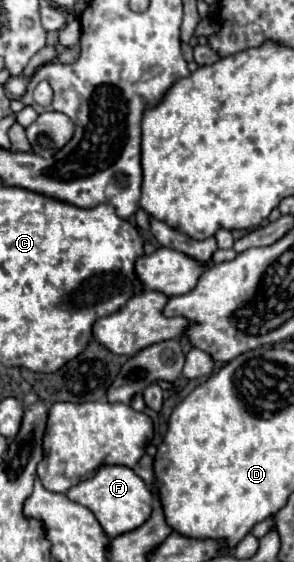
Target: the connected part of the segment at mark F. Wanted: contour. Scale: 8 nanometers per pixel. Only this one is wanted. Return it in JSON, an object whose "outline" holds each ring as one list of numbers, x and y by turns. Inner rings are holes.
{"outline":[[102,466,90,480,84,480,68,490,68,498,90,508,110,538,142,526,152,512,152,492,126,466]]}

